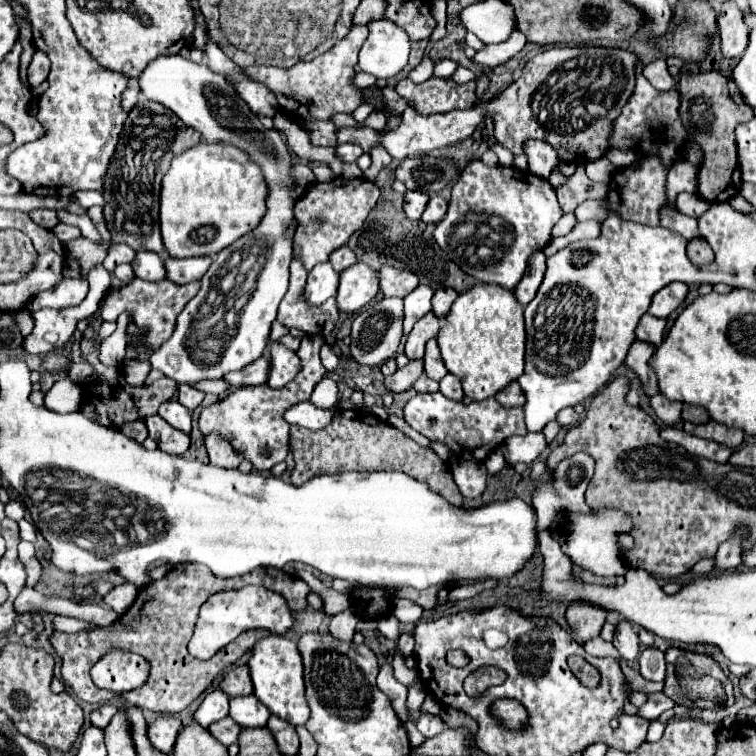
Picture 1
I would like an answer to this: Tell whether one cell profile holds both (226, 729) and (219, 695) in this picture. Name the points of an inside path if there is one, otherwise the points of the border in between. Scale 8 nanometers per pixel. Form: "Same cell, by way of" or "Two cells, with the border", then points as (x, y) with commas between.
Two cells, with the border (208, 728), (210, 725), (213, 725), (213, 722), (221, 721), (223, 718), (229, 716)

